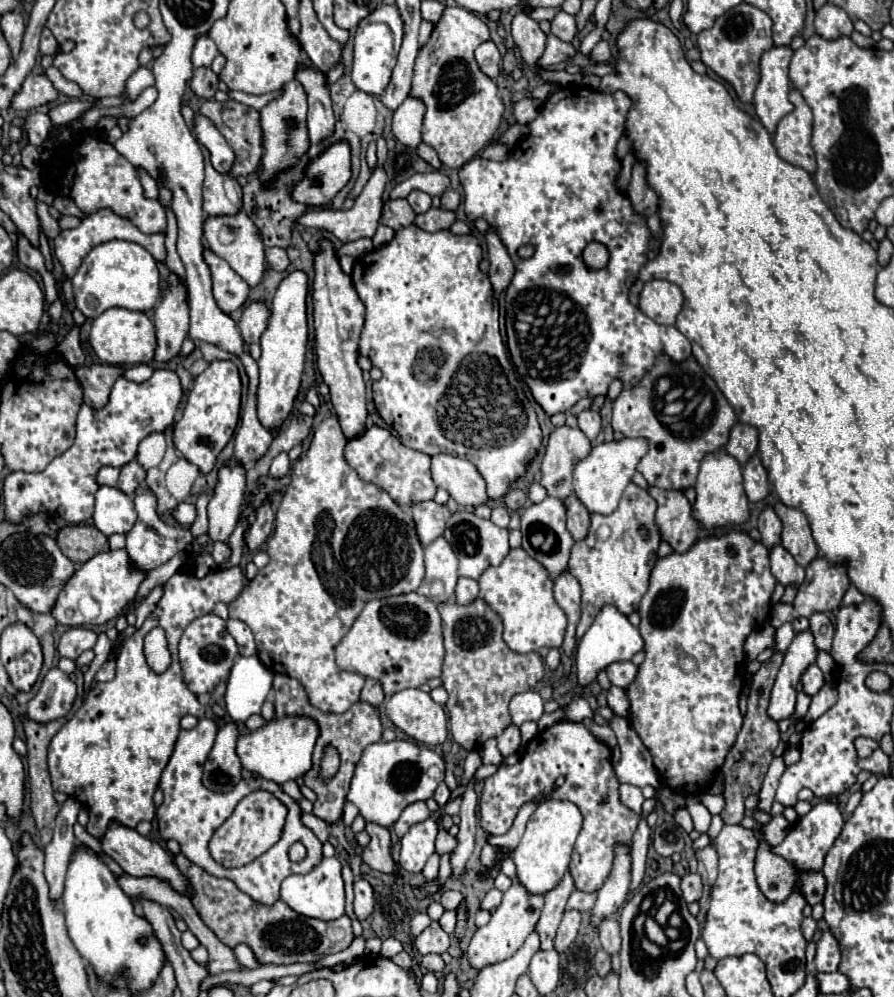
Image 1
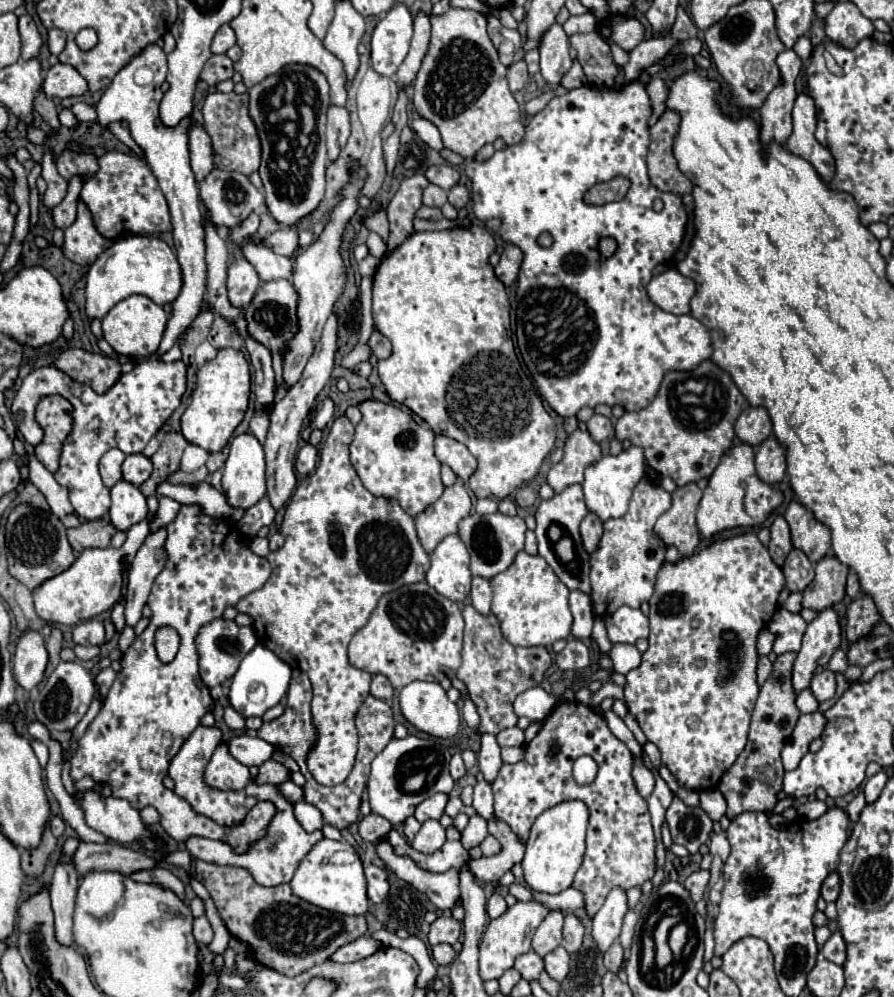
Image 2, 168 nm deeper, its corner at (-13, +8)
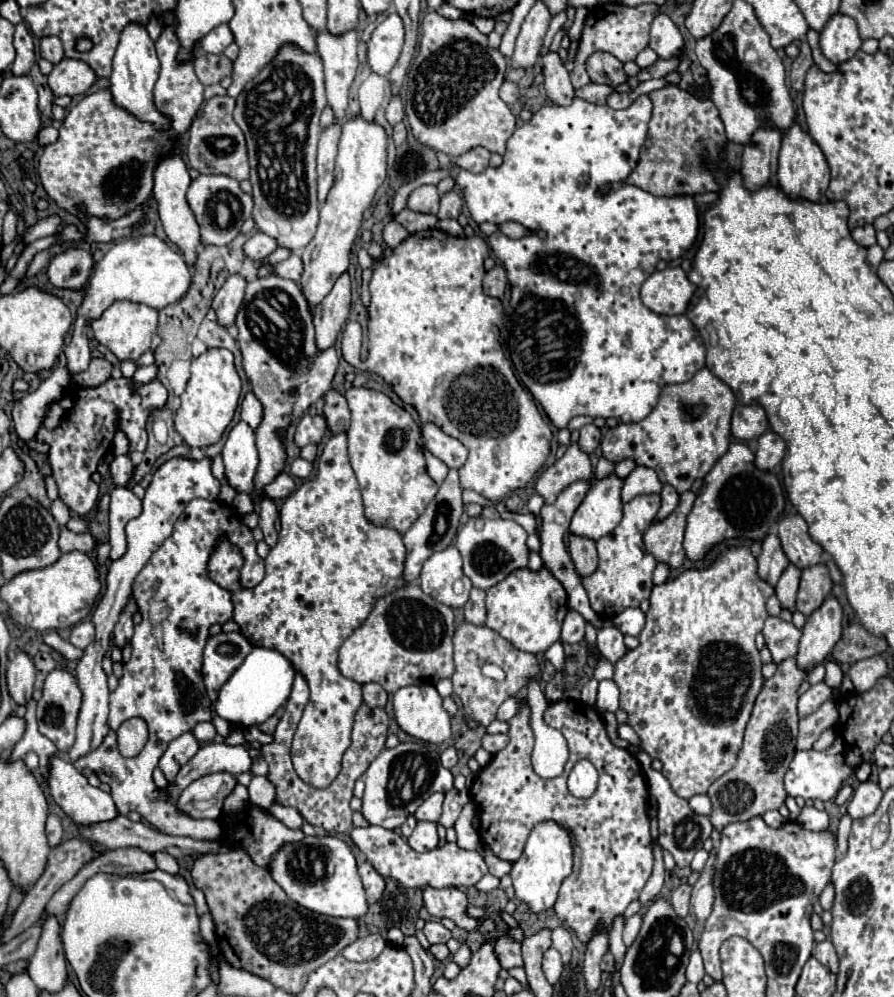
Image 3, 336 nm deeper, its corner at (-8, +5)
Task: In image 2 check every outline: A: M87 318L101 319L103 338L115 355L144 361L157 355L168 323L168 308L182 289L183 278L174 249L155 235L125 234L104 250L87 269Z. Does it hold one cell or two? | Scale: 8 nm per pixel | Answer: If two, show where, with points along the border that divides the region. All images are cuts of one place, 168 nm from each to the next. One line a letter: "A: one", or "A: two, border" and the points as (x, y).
A: two, border (165, 307), (159, 305), (146, 295), (132, 294), (120, 299), (100, 318)

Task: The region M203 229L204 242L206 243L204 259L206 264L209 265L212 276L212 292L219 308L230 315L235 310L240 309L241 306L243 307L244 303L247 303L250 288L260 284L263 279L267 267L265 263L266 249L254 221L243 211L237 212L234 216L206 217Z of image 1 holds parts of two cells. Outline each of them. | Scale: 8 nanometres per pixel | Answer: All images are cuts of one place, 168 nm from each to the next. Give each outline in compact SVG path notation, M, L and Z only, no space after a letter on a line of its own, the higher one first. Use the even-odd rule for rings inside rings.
M237 212L234 216L206 217L203 229L206 249L212 250L219 258L227 261L250 288L260 284L267 267L265 263L266 249L254 221L245 212Z
M204 250L204 259L212 276L212 292L217 304L223 312L232 314L248 301L250 286L229 266L228 262L219 258L212 250Z

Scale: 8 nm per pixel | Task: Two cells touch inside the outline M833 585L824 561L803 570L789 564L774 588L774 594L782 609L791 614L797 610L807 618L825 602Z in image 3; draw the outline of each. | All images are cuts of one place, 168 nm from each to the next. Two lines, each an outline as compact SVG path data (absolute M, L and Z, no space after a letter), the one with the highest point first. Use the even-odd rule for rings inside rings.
M824 561L801 570L799 588L796 595L796 610L809 617L819 609L825 598L831 594L834 581L830 579L828 567Z
M789 564L785 572L781 574L775 589L775 596L782 609L795 613L796 610L796 595L799 588L799 578L801 569L795 565Z

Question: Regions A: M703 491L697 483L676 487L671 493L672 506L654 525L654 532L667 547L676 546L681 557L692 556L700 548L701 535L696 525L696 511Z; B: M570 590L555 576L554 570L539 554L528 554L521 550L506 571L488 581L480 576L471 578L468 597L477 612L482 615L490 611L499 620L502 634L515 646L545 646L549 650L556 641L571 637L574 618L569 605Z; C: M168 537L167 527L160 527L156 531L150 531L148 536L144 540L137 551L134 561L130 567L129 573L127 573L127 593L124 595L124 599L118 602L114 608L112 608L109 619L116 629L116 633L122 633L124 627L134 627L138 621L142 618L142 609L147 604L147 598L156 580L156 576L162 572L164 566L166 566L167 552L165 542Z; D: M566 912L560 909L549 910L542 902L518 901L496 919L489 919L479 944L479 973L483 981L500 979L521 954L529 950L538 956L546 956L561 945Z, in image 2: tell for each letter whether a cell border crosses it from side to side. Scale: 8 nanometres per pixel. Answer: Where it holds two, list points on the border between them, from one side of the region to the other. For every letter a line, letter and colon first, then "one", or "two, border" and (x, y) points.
A: one
B: two, border (489, 580), (492, 591), (491, 610)
C: two, border (124, 598), (124, 621), (127, 626)
D: two, border (550, 910), (537, 925), (531, 937), (531, 948)

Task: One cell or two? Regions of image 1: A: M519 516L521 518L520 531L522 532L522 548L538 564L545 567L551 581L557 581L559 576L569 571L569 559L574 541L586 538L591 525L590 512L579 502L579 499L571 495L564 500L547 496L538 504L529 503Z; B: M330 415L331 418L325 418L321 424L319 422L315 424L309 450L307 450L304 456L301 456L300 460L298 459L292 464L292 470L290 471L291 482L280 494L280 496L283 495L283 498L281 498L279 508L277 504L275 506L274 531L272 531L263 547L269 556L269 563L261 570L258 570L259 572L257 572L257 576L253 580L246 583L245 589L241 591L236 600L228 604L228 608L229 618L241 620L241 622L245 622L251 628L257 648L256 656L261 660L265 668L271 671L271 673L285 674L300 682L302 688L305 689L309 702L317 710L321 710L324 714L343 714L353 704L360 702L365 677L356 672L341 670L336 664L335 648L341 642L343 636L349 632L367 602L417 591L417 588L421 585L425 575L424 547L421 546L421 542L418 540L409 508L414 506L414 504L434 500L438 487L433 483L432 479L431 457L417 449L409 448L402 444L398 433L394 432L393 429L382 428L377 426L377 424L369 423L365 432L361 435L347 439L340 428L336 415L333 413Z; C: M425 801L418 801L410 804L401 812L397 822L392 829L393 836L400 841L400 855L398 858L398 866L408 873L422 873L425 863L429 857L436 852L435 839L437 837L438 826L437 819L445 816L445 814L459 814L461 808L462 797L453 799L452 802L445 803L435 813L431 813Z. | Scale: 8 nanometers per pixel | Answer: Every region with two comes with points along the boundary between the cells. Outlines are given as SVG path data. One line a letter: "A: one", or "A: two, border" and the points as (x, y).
A: two, border (564, 500), (566, 507), (565, 525), (574, 540)
B: two, border (348, 439), (343, 448), (346, 463), (366, 482), (382, 487), (401, 506), (408, 508)
C: two, border (431, 813), (426, 819), (415, 823), (399, 840)

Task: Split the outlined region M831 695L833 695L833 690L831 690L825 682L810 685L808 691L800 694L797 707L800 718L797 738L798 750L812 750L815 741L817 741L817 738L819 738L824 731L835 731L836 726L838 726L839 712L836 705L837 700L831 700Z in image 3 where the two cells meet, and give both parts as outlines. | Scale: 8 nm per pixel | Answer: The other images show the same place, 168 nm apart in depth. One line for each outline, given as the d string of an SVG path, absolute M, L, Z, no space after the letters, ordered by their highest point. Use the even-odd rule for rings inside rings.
M825 682L810 685L809 690L799 696L797 707L799 718L817 711L825 701L832 697L831 695L833 695L833 690Z
M830 698L817 711L800 718L797 738L798 750L812 750L815 741L824 731L835 731L839 716L836 702L837 700Z

